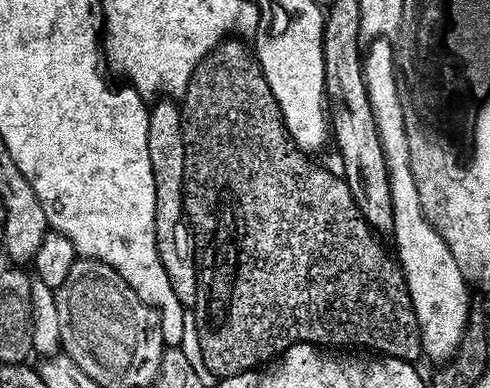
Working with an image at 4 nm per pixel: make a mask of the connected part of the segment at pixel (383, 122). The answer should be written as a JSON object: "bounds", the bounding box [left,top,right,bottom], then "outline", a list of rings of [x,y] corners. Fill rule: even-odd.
{"bounds":[364,41,473,362],"outline":[[[374,41],[364,56],[364,77],[366,90],[370,94],[370,107],[374,110],[374,122],[378,122],[378,134],[382,138],[382,154],[386,154],[386,170],[390,170],[390,194],[394,198],[394,239],[395,255],[400,269],[408,279],[410,298],[418,314],[418,326],[422,334],[424,356],[427,359],[447,362],[452,359],[456,347],[468,329],[468,315],[472,313],[473,301],[468,301],[470,285],[465,280],[450,246],[428,221],[423,213],[421,199],[418,196],[418,183],[411,169],[410,141],[407,128],[410,115],[403,110],[405,97],[400,94],[400,84],[396,81],[396,63],[398,57],[390,42]]]}

